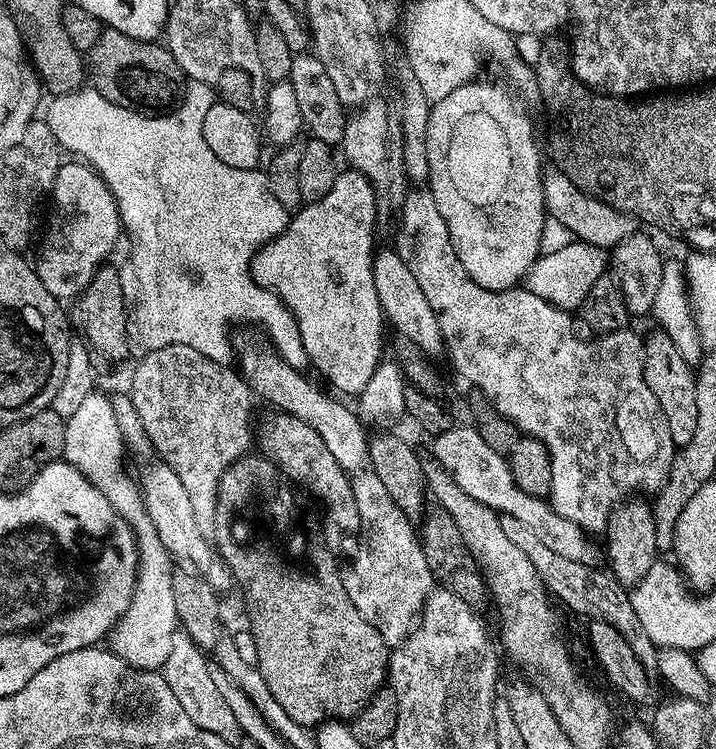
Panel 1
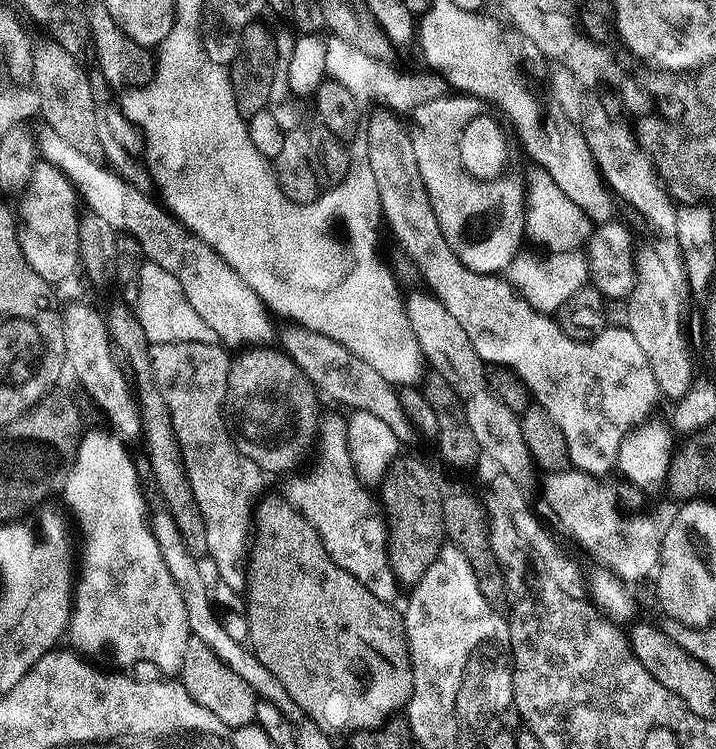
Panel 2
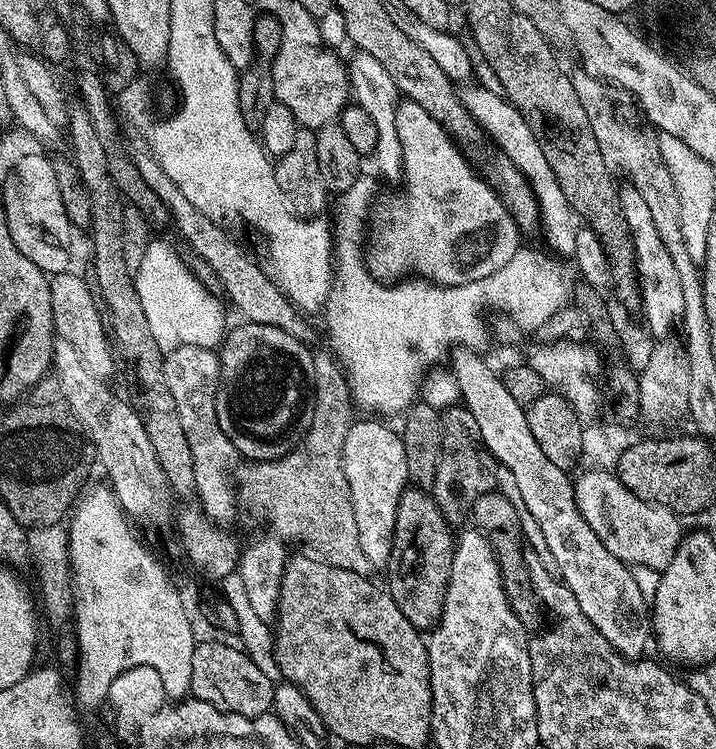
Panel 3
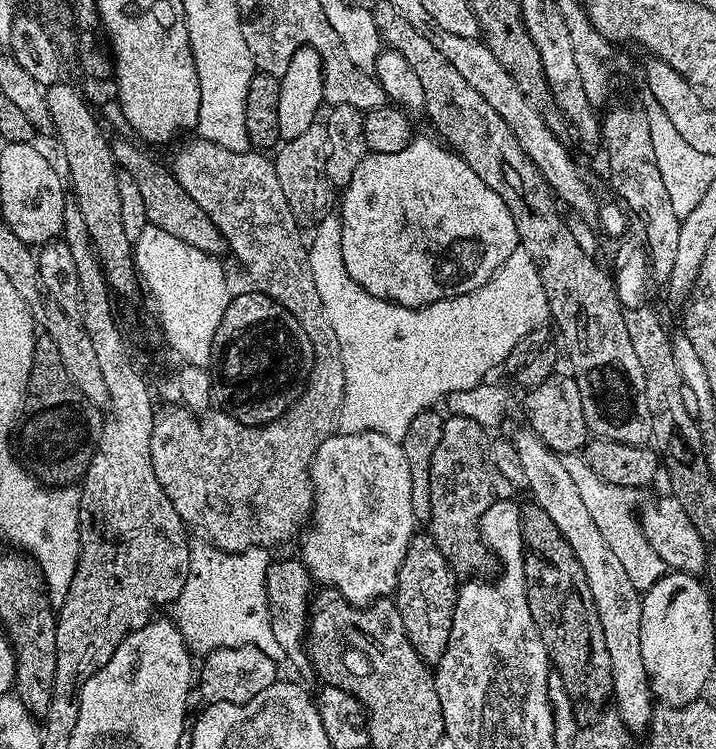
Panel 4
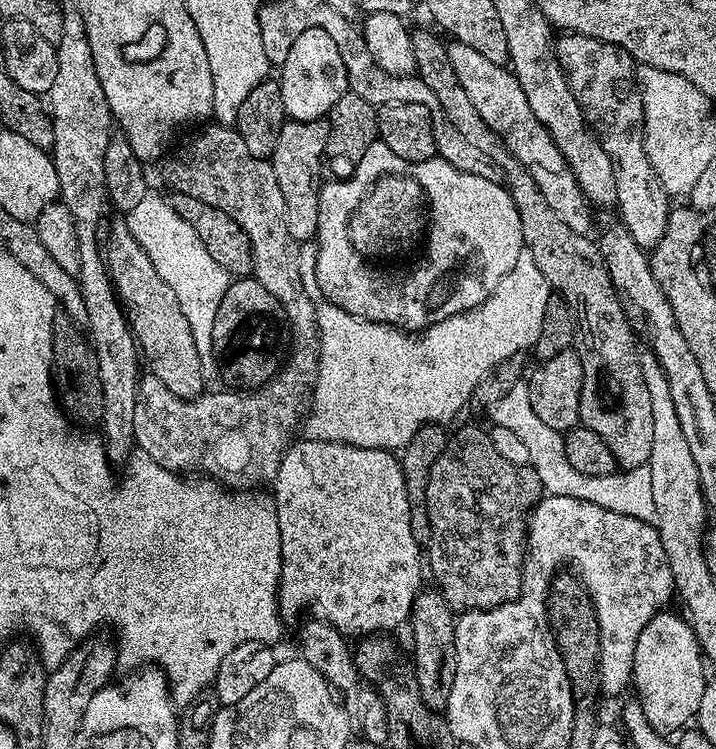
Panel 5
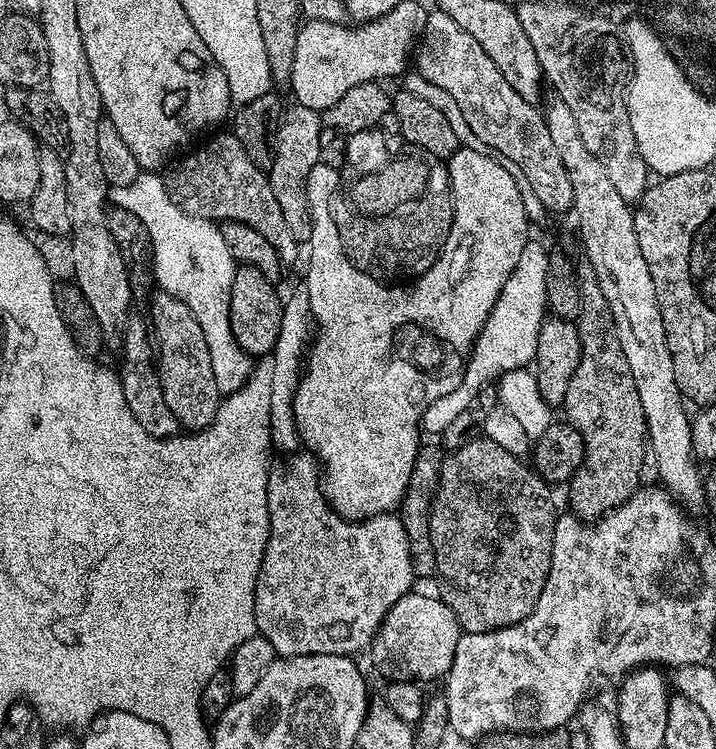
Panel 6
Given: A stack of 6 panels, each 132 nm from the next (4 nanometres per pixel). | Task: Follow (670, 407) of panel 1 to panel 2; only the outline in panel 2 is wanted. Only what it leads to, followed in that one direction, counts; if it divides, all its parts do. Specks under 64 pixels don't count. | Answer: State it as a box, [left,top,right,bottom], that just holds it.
[626,247,694,402]

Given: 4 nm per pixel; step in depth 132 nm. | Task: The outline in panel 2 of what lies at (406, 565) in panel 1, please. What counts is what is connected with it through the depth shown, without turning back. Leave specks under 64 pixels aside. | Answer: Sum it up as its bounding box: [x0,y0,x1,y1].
[286,415,398,601]

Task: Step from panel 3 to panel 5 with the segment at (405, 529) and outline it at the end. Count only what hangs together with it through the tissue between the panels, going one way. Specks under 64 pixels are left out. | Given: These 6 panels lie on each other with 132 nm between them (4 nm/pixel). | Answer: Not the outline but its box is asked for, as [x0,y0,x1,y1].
[410,587,456,710]

